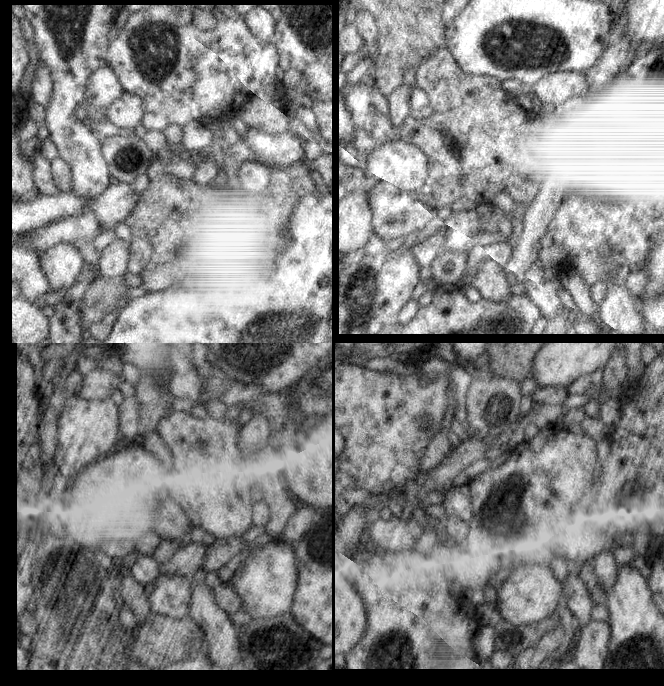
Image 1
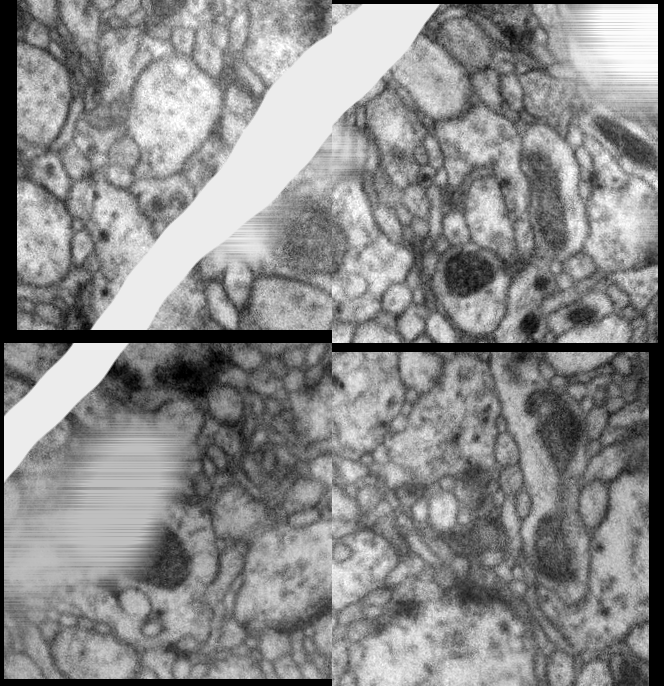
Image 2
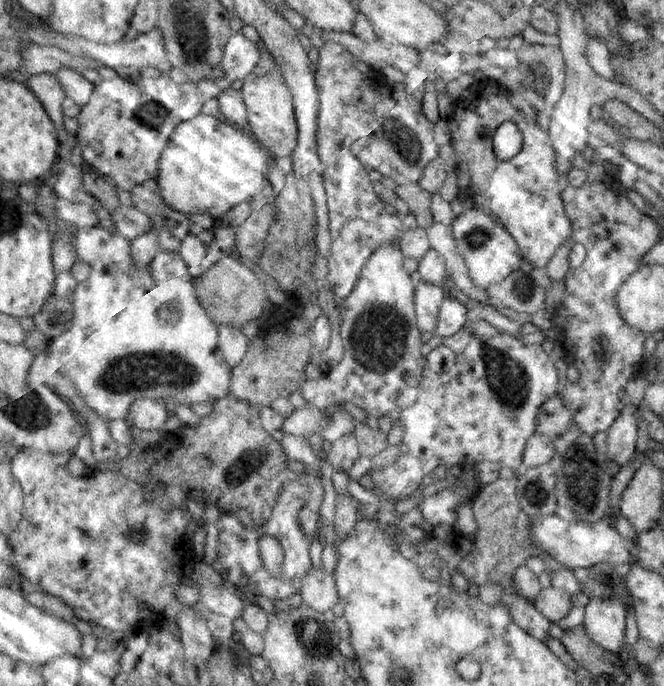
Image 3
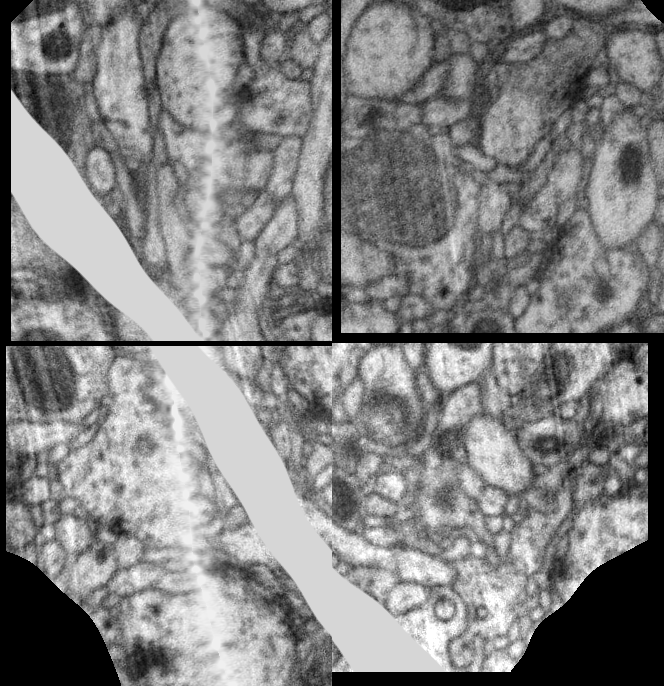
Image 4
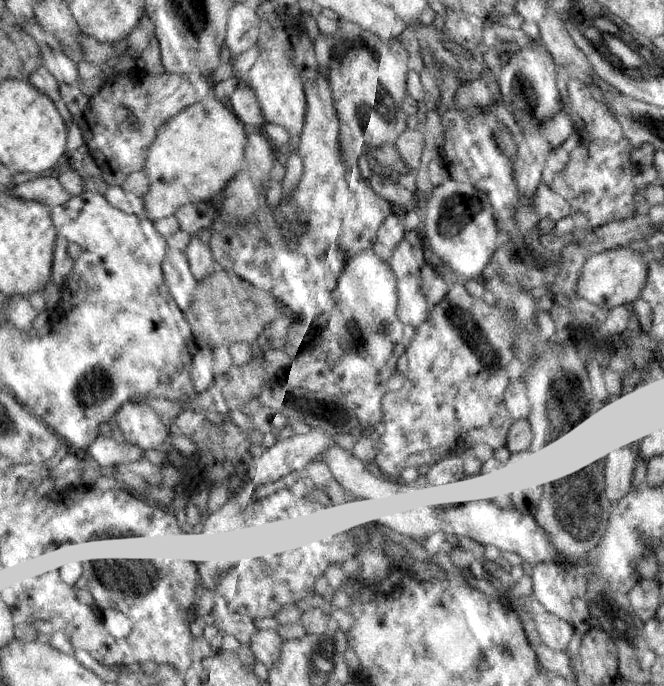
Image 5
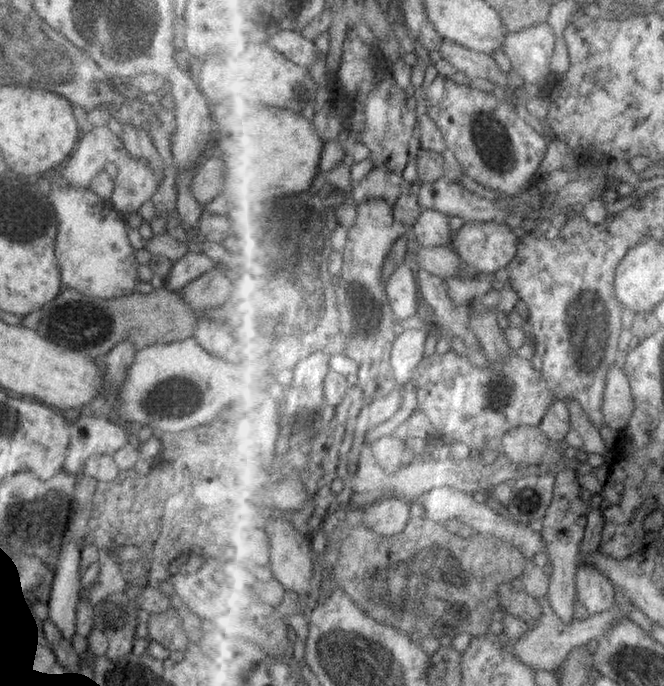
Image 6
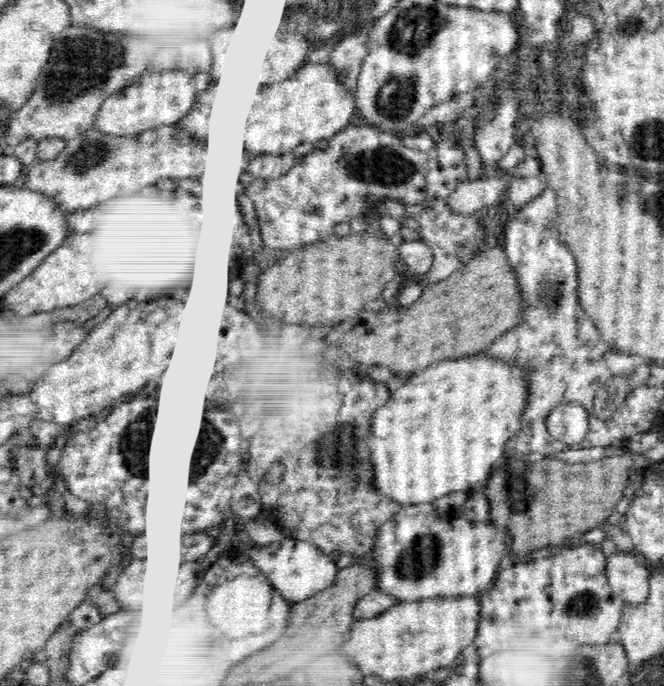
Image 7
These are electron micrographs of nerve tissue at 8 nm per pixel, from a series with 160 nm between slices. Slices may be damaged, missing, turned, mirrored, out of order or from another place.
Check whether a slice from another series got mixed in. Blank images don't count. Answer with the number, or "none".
7

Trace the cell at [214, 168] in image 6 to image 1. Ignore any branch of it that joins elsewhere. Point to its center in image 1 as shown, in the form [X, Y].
[169, 523]

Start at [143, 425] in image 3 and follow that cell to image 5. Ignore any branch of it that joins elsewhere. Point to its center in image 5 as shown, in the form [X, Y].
[140, 425]

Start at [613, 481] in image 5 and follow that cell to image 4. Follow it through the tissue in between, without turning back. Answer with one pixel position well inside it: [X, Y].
[404, 596]

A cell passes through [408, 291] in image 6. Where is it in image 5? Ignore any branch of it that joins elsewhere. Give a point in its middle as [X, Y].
[413, 307]

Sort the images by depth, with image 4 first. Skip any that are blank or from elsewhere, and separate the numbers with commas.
4, 2, 5, 3, 1, 6

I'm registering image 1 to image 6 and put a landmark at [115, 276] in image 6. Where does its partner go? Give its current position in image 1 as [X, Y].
[241, 604]

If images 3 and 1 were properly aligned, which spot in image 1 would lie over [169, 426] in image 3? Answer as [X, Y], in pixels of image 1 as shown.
[522, 97]

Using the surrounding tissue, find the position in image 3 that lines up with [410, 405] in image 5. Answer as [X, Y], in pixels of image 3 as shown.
[422, 412]

